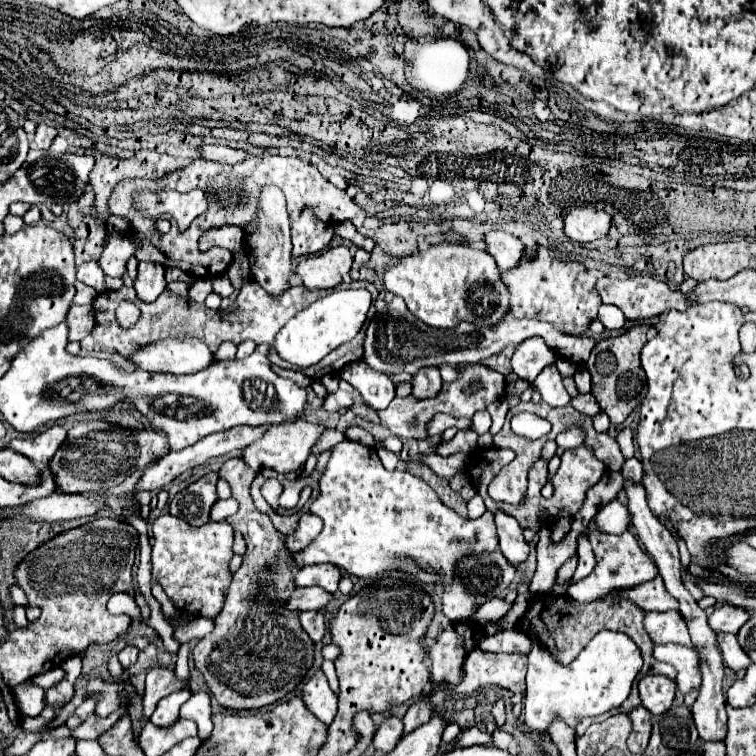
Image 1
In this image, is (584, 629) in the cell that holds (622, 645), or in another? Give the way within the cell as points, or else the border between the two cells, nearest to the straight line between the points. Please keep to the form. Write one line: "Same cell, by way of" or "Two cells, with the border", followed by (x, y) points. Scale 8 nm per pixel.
Two cells, with the border (577, 656), (599, 632), (606, 629), (614, 629), (614, 631), (624, 631), (626, 635), (633, 639), (635, 644), (641, 646), (644, 663)

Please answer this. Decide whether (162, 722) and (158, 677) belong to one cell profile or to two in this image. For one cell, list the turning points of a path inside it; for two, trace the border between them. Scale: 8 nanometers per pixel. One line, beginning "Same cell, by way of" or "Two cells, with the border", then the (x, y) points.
Two cells, with the border (149, 720), (149, 718), (154, 713), (157, 704), (163, 698), (165, 698), (165, 696), (168, 696), (173, 692), (181, 691), (182, 689), (187, 687)

